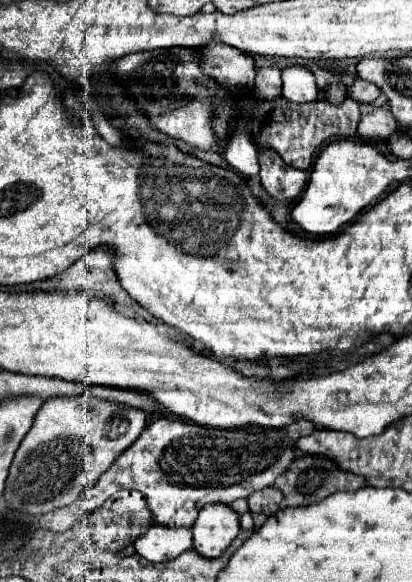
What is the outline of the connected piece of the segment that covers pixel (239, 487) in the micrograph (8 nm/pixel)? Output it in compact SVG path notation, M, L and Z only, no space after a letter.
M159 417L153 423L149 423L143 429L143 433L139 435L139 439L117 457L117 461L109 467L107 473L103 473L103 477L97 481L95 487L87 489L75 503L41 515L39 525L43 529L57 531L57 533L69 531L77 521L81 521L85 517L85 513L91 513L97 507L101 507L103 501L109 499L115 491L135 489L147 501L147 509L151 511L151 525L193 527L195 517L201 511L201 507L205 507L209 503L231 505L239 497L247 499L253 491L259 491L259 489L271 485L283 473L283 469L287 469L291 465L293 459L295 459L295 449L285 447L285 439L273 431L247 433L247 431L239 431L239 429L213 429L213 427L203 427L203 425L195 425L195 423L185 423L179 419Z

